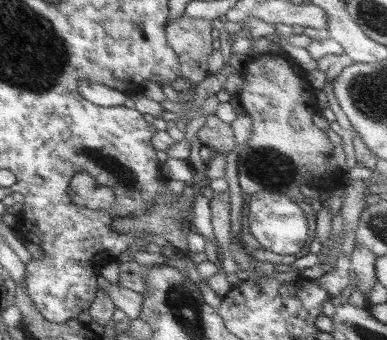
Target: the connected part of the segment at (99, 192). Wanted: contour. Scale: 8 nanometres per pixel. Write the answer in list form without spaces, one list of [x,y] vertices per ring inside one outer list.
[[[77,173],[69,181],[69,201],[73,205],[89,209],[89,211],[99,211],[105,213],[113,207],[113,195],[109,189],[97,185],[89,175]]]

